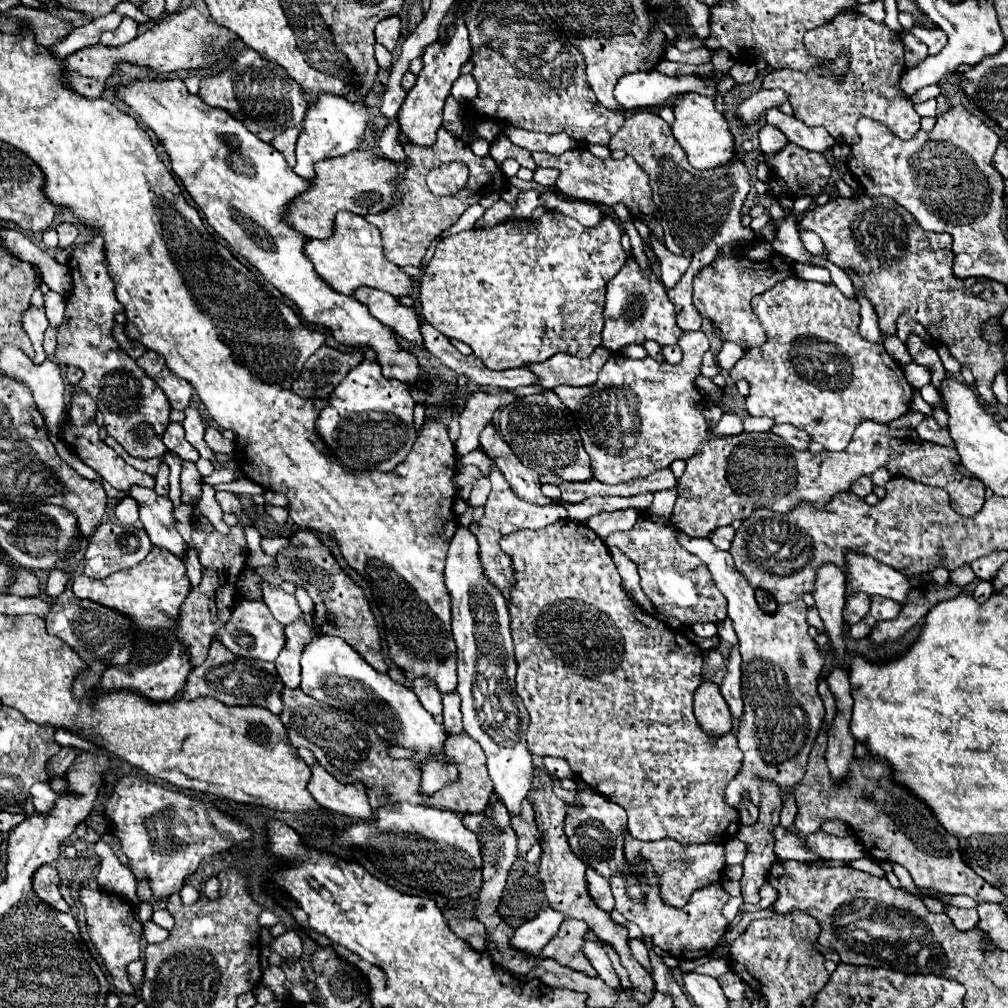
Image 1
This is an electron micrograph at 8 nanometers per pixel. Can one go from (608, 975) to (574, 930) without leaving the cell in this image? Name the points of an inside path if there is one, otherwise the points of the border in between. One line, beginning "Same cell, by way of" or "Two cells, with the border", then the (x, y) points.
Two cells, with the border (585, 937), (583, 946), (580, 946), (580, 952), (583, 952), (583, 955), (589, 960), (589, 963), (591, 963), (592, 968), (595, 969), (598, 976)

